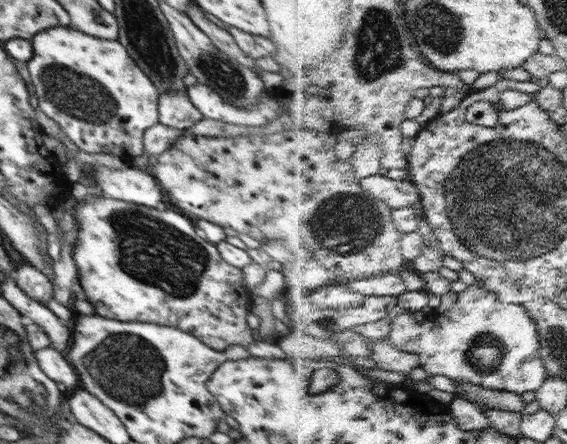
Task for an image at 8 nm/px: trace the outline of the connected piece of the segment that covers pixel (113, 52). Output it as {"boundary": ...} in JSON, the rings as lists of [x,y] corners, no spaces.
{"boundary":[[[56,26],[38,32],[30,39],[33,47],[33,58],[27,62],[27,70],[29,71],[29,78],[31,84],[35,86],[35,100],[34,104],[49,117],[59,124],[61,130],[80,148],[89,154],[97,154],[97,152],[106,152],[129,160],[135,156],[141,156],[144,153],[143,137],[145,130],[150,126],[158,123],[158,106],[160,90],[153,85],[151,79],[148,78],[140,69],[135,61],[125,52],[125,47],[120,42],[113,42],[113,40],[101,40],[101,38],[91,38],[87,34],[83,34],[80,30],[73,29],[66,26]]]}

